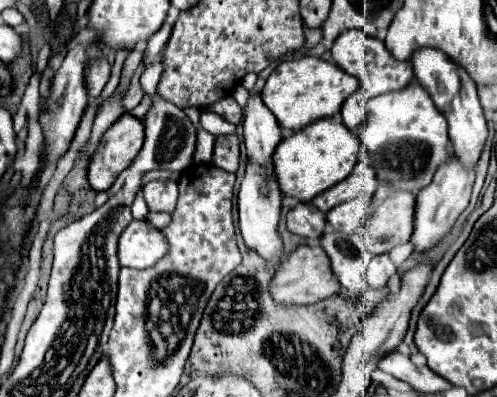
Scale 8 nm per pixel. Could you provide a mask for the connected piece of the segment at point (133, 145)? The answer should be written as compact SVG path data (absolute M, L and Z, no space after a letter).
M130 114L120 116L118 122L104 132L90 160L88 166L90 188L94 192L108 190L114 184L116 176L124 168L128 168L128 164L132 164L134 156L142 148L142 142L144 142L144 124Z

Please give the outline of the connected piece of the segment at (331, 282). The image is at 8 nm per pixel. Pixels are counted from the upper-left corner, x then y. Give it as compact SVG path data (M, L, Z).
M306 244L298 246L288 258L284 258L280 262L280 266L276 268L276 274L272 278L272 298L284 306L316 304L338 292L340 292L340 284L330 270L330 262L328 262L328 256L322 246L306 246Z

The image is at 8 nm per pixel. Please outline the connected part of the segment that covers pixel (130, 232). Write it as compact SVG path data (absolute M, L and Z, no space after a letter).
M132 220L118 240L118 258L128 268L148 268L168 252L166 238L146 220Z

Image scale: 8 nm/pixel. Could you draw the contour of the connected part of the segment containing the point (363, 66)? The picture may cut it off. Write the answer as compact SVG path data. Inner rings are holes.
M358 29L348 30L344 34L338 36L338 40L334 42L332 46L332 60L342 68L348 74L356 76L358 80L358 90L348 96L348 100L344 102L342 106L342 122L348 130L358 130L364 120L366 120L366 112L364 112L364 106L370 98L378 96L378 94L386 94L386 92L392 92L392 90L402 90L406 88L412 80L414 80L414 72L412 72L412 66L408 62L398 62L394 60L384 42L378 40L378 38L368 38L364 36L364 32Z

